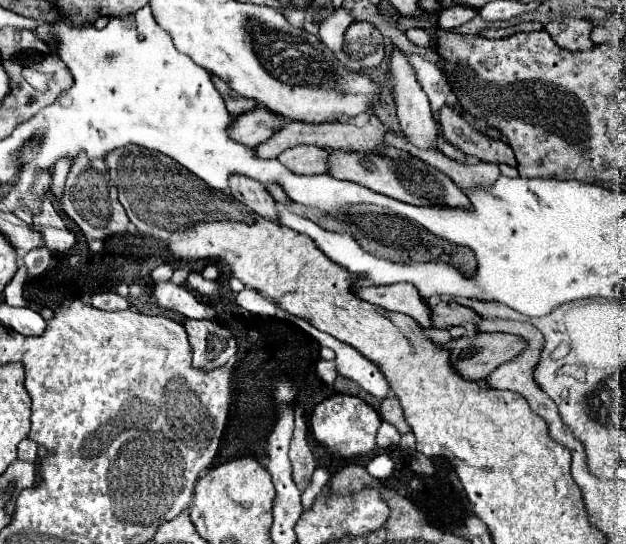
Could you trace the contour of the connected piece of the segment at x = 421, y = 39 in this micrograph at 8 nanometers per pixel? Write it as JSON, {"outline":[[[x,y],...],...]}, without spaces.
{"outline":[[[425,27],[407,29],[405,35],[407,35],[407,39],[409,39],[411,43],[415,43],[415,45],[429,45],[429,41],[431,41],[431,33],[429,33]]]}

